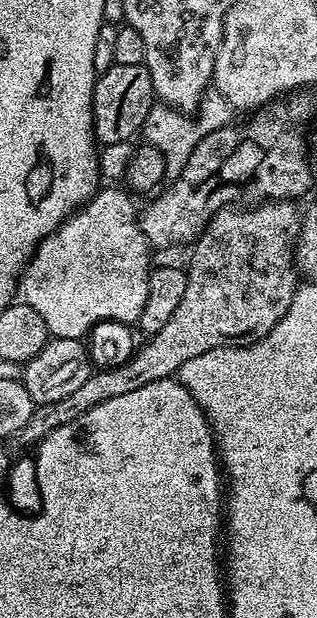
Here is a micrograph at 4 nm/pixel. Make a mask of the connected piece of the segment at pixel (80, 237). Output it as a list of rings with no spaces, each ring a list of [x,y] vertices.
[[[100,188],[85,207],[72,213],[55,232],[44,236],[30,261],[23,266],[17,282],[18,296],[22,304],[33,307],[33,311],[45,319],[45,327],[52,338],[86,338],[99,321],[135,323],[141,315],[141,307],[145,307],[153,249],[139,226],[135,205],[131,202],[132,194],[120,189]]]

